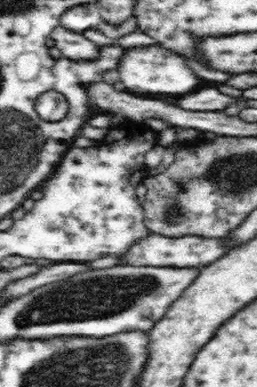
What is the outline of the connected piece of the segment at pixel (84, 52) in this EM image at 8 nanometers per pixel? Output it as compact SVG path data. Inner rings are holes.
M62 25L52 29L49 36L55 42L55 47L62 51L66 58L71 60L88 60L89 57L96 56L96 44L88 40L86 36L78 32L68 30Z

